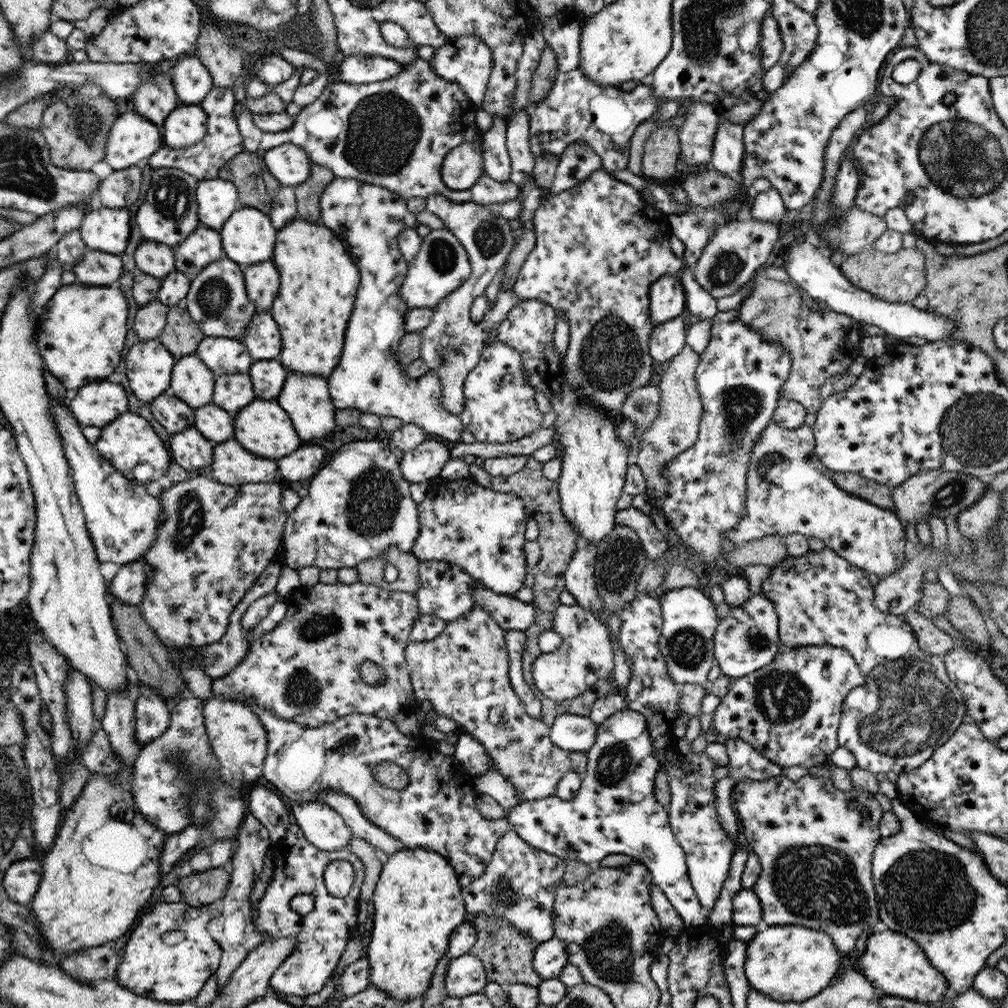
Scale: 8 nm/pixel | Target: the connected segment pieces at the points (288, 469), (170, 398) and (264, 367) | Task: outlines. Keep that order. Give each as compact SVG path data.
M314 442L306 443L299 450L277 461L282 481L308 483L308 478L312 478L321 469L324 458L326 450L322 446L314 446Z
M170 392L158 397L150 406L156 421L170 434L186 431L195 424L195 414L191 406Z
M274 359L254 361L247 374L255 388L255 399L277 400L286 384L287 372L287 369Z

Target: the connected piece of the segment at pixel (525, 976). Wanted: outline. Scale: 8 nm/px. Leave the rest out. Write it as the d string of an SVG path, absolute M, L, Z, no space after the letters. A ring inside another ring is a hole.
M476 915L474 927L477 941L469 950L472 956L477 956L483 962L489 982L507 987L513 984L525 984L537 987L543 980L536 974L534 968L535 952L539 942L533 941L528 935L521 933L514 925L507 923L496 915Z

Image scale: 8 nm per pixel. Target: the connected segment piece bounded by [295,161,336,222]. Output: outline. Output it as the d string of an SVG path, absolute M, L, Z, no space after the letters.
M311 162L311 175L308 180L295 187L297 217L308 222L320 221L320 197L334 177L335 174L328 167Z

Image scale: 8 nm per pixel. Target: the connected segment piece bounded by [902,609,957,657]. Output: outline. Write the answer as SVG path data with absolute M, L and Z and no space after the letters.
M913 609L902 617L914 630L919 647L924 653L942 657L957 646L952 636L938 629L933 620L921 612Z

